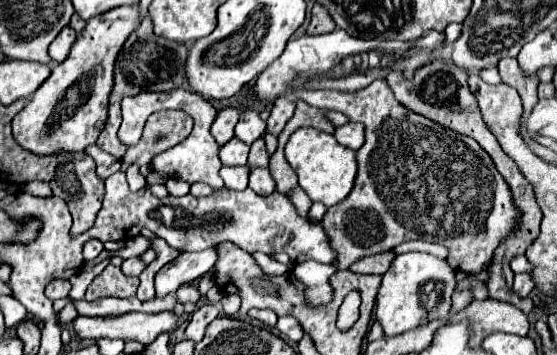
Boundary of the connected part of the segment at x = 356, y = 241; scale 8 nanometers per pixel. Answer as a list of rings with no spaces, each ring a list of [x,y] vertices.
[[[375,80],[363,90],[343,94],[337,90],[301,90],[295,94],[299,100],[319,110],[337,110],[351,122],[365,124],[365,144],[357,150],[357,176],[355,186],[345,200],[331,206],[319,222],[327,234],[329,246],[335,252],[333,266],[347,270],[353,262],[393,250],[401,242],[425,240],[443,244],[449,250],[447,262],[453,270],[477,274],[489,266],[495,248],[507,240],[517,228],[521,212],[511,196],[511,188],[497,172],[493,160],[469,136],[459,136],[425,116],[419,116],[399,104],[385,80]]]

